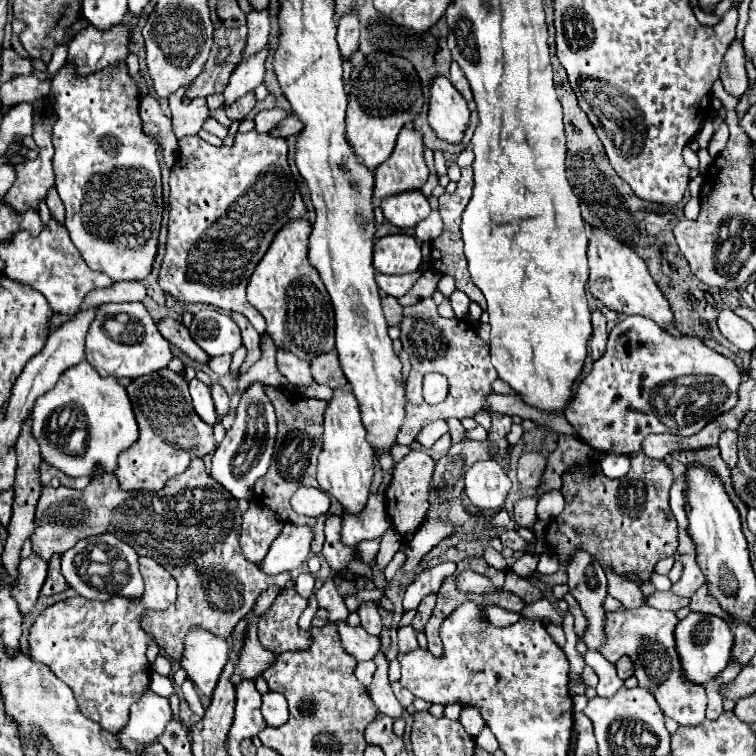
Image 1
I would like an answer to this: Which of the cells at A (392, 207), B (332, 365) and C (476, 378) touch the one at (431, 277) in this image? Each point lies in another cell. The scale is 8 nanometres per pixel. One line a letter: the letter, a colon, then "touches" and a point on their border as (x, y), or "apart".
A: apart
B: apart
C: touches (417, 301)

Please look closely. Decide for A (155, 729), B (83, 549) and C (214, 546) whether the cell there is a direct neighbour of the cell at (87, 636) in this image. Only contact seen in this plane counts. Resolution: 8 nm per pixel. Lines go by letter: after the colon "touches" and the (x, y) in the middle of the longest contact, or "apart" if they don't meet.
A: touches (129, 710)
B: touches (120, 596)
C: touches (166, 607)

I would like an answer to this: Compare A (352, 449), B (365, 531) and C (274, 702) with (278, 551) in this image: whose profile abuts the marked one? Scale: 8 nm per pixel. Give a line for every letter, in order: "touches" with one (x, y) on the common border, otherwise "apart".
A: apart
B: apart
C: apart

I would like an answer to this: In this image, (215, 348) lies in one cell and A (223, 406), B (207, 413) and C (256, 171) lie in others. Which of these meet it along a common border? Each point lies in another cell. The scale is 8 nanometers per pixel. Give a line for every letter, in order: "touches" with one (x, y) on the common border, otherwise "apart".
A: apart
B: apart
C: touches (217, 308)

